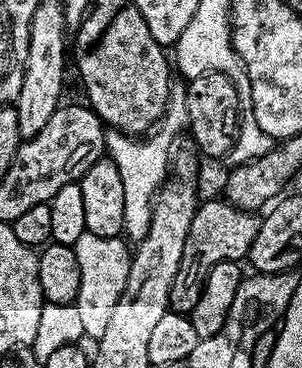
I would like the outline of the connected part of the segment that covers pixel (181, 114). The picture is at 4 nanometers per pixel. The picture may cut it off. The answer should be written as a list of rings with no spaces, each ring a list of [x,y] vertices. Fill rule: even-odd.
[[[173,84],[164,120],[147,139],[137,139],[135,136],[119,131],[105,132],[104,144],[107,156],[118,167],[118,175],[122,175],[123,232],[129,242],[141,241],[150,227],[153,200],[170,173],[170,154],[174,148],[172,136],[179,129],[183,130],[188,120],[188,112],[184,106],[185,92],[183,84]]]

